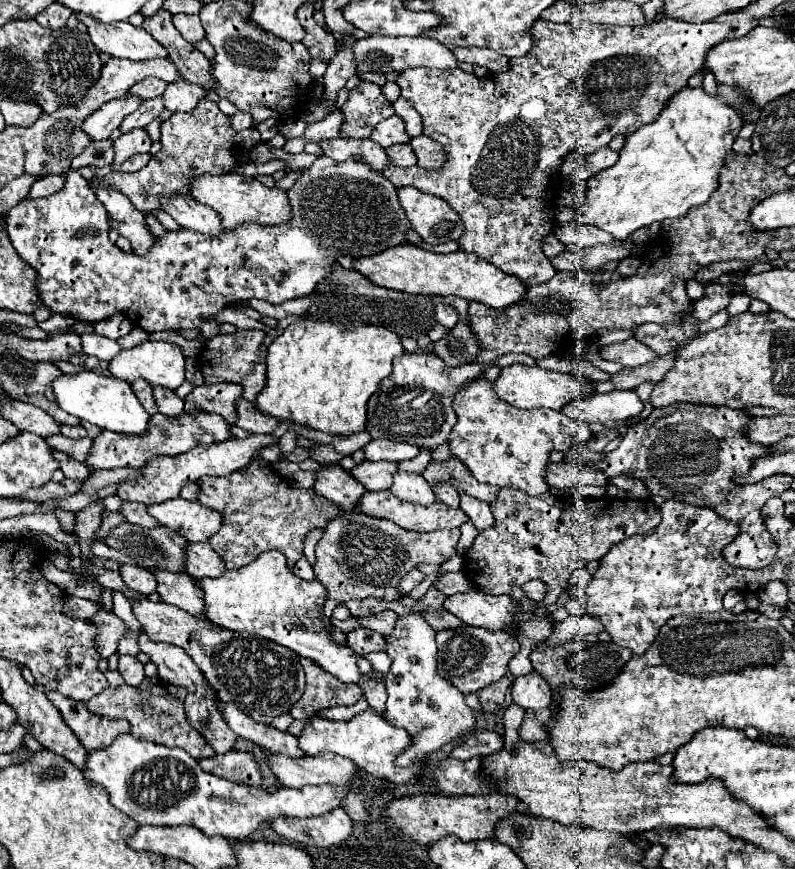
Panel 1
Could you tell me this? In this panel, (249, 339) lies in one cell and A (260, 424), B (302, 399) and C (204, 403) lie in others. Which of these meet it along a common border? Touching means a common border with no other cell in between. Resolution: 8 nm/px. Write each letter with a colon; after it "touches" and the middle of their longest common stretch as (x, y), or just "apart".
A: touches (247, 399)
B: touches (265, 375)
C: touches (227, 383)

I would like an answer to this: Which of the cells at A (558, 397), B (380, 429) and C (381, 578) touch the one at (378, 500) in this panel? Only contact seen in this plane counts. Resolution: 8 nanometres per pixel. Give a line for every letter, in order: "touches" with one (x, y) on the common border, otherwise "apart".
A: apart
B: apart
C: touches (402, 527)

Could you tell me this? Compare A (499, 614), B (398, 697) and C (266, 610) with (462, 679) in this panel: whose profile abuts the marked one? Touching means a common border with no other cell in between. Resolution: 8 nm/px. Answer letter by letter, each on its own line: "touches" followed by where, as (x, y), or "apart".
A: touches (484, 627)
B: touches (438, 669)
C: apart

